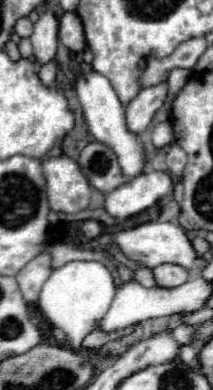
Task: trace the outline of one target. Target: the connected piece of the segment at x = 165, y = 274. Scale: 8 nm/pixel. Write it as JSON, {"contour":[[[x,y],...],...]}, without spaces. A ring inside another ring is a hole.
{"contour":[[[160,264],[160,266],[152,268],[152,272],[156,278],[156,284],[162,288],[176,288],[190,278],[188,270],[178,264]]]}

